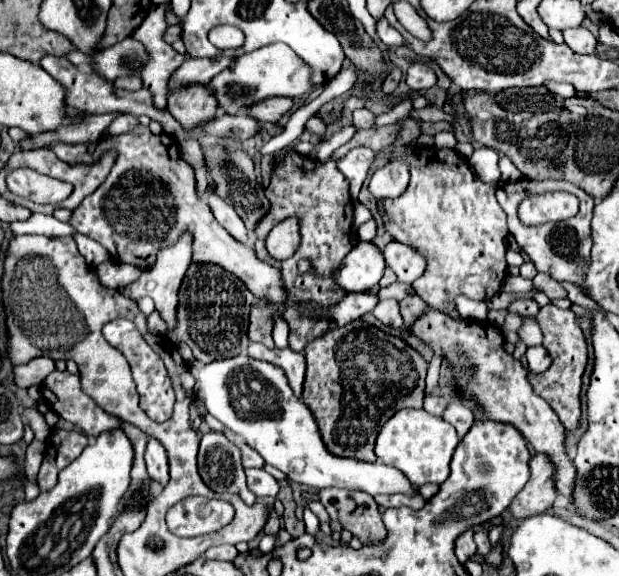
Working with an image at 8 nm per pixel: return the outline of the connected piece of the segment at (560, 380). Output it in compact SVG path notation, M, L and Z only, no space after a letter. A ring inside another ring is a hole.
M546 305L538 311L536 321L544 333L544 349L552 357L552 365L544 373L530 371L528 381L532 383L534 391L540 393L548 401L548 405L558 413L562 425L566 429L574 429L578 427L580 421L580 385L582 385L582 373L588 359L584 335L576 325L576 317L570 309L562 311L554 305Z

